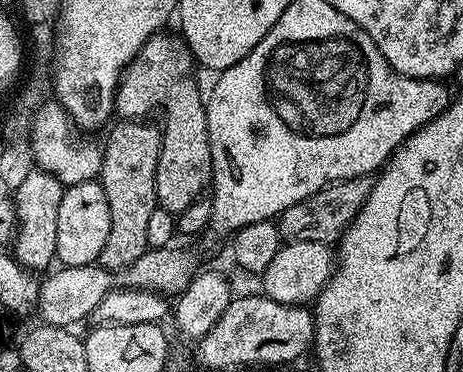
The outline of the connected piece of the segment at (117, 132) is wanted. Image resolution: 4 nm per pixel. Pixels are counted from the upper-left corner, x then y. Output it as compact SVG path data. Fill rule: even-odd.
M120 120L117 121L117 126L113 128L108 134L108 139L103 139L102 149L104 151L104 160L102 162L102 168L100 169L99 182L102 184L102 188L106 192L106 200L110 204L110 236L106 239L106 248L102 248L100 253L99 265L104 266L107 270L125 270L130 264L134 264L134 260L138 260L138 256L142 256L150 248L148 241L146 240L146 231L150 215L158 208L156 201L156 169L158 168L158 156L160 155L160 136L161 131L156 130L152 126L147 126L149 123L144 120Z

